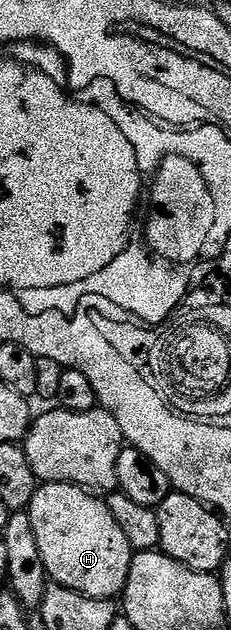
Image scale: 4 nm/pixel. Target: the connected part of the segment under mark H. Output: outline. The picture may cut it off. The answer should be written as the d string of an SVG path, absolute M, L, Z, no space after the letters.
M45 482L36 490L29 513L33 520L33 536L37 536L37 549L41 551L41 560L45 560L47 577L54 585L81 592L90 598L115 600L122 595L129 580L133 551L102 497L72 482Z

